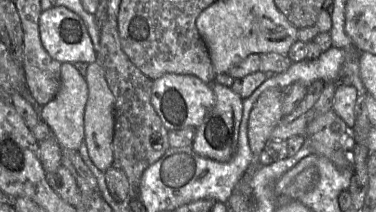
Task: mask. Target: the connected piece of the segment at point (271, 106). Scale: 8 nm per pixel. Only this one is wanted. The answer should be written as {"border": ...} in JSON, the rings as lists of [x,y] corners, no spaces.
{"border":[[[265,90],[255,102],[248,121],[248,140],[252,153],[258,157],[273,129],[284,117],[283,90]]]}

